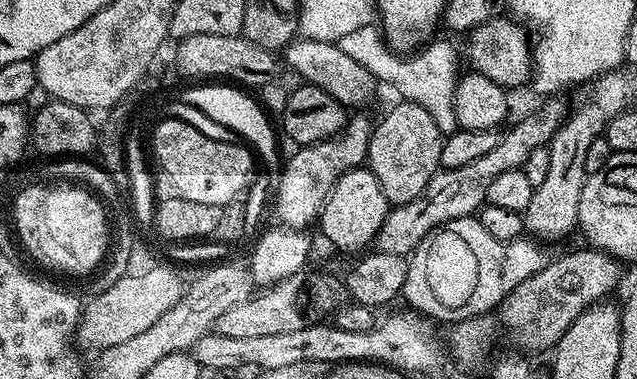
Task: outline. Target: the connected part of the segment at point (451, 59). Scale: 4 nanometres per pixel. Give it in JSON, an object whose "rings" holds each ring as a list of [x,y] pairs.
{"rings":[[[375,25],[360,26],[347,36],[340,37],[336,46],[358,65],[372,73],[379,83],[392,87],[403,101],[420,104],[434,119],[443,136],[459,130],[454,107],[455,85],[458,80],[456,65],[458,59],[453,45],[448,41],[431,40],[414,54],[406,55],[393,52],[385,43],[381,30]]]}

